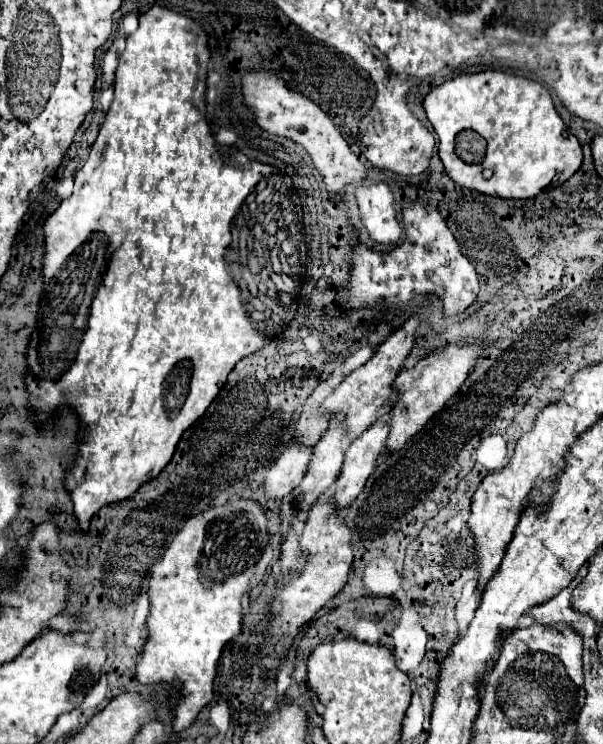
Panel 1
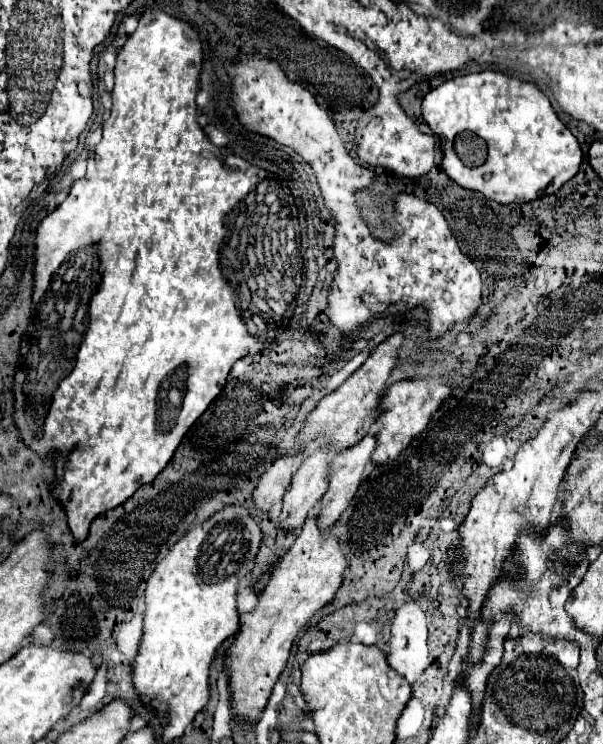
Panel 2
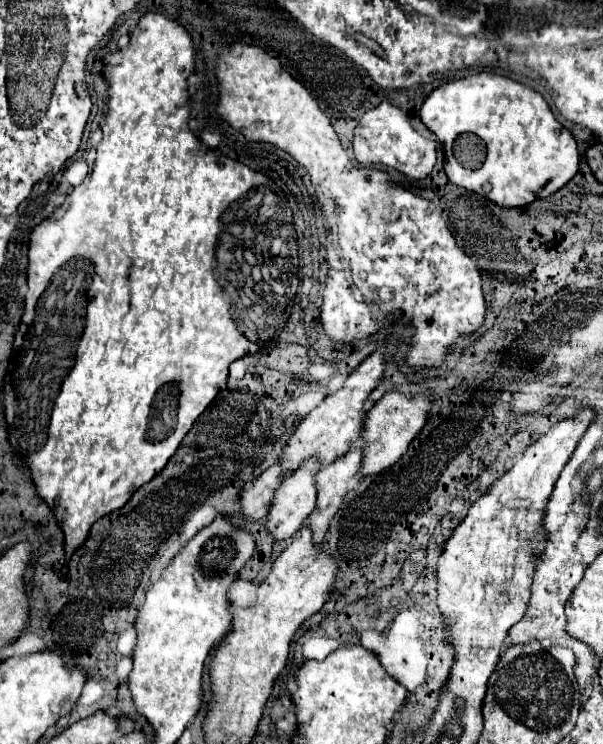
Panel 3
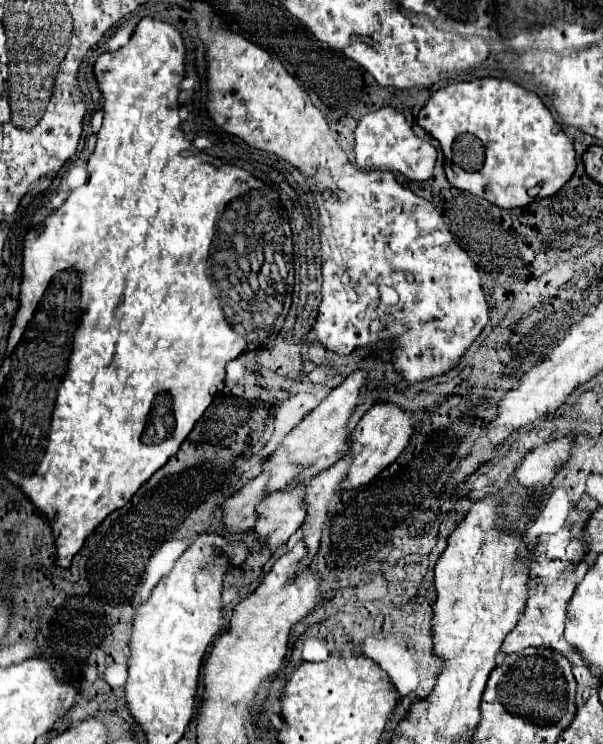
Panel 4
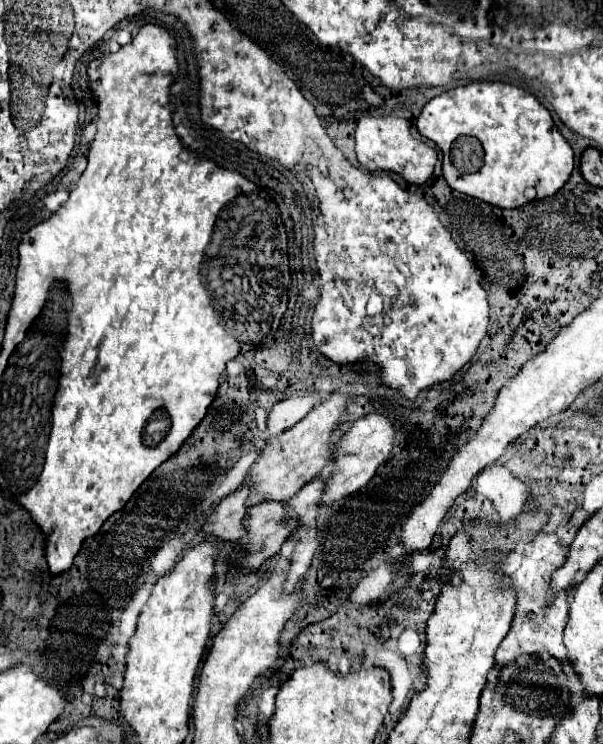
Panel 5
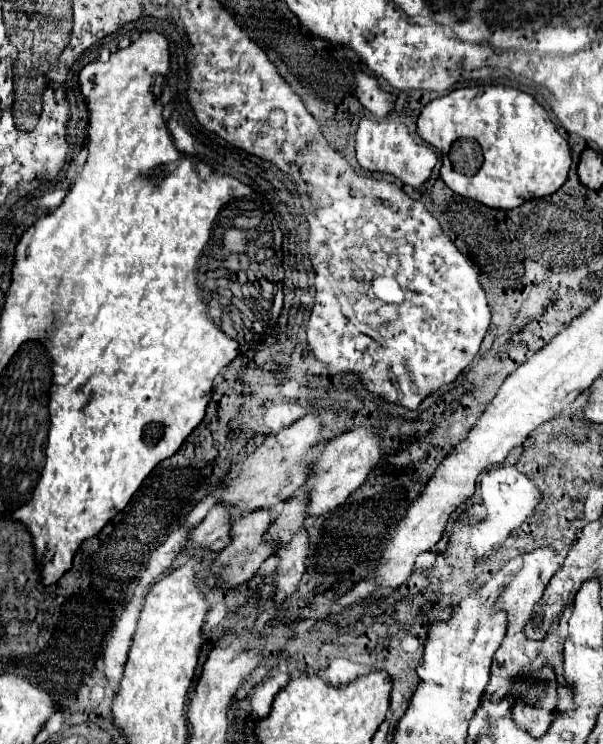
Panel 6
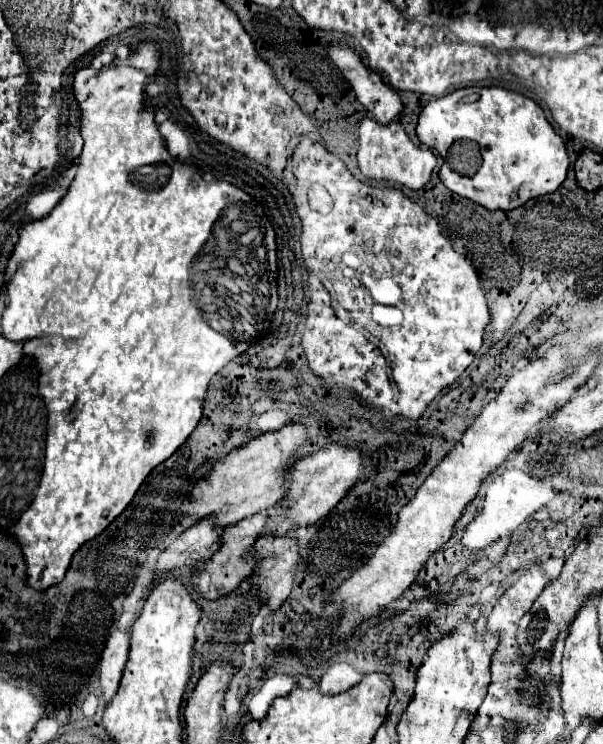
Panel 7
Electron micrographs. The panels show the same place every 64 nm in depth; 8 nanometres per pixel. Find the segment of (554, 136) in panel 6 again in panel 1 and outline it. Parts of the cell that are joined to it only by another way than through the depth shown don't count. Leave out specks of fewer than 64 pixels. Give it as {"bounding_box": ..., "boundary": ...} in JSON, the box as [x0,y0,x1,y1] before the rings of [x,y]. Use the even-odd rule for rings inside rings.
{"bounding_box":[424,70,582,200],"boundary":[[[486,70],[464,74],[434,88],[424,98],[424,112],[438,134],[438,154],[446,174],[460,186],[508,200],[536,198],[542,190],[564,184],[582,164],[580,142],[570,134],[564,120],[558,116],[552,96],[538,82]]]}

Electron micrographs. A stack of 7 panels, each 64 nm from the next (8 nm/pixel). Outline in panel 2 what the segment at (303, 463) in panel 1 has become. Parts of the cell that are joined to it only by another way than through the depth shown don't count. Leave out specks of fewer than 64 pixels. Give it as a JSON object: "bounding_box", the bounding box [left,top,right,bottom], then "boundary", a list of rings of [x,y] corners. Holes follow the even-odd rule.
{"bounding_box":[252,456,298,512],"boundary":[[[282,456],[278,458],[258,480],[252,490],[252,502],[260,512],[268,512],[274,502],[282,500],[294,470],[298,468],[298,456]]]}

